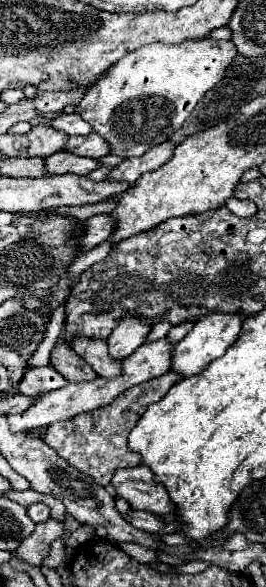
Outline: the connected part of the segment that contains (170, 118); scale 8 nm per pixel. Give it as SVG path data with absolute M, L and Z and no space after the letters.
M207 37L195 41L183 41L179 45L165 45L165 43L151 43L137 51L127 53L119 63L111 65L107 73L87 89L85 97L81 99L77 113L93 127L93 133L101 135L113 155L123 159L139 157L151 147L167 141L191 115L197 101L223 77L225 69L237 55L237 49L231 41L211 41Z

